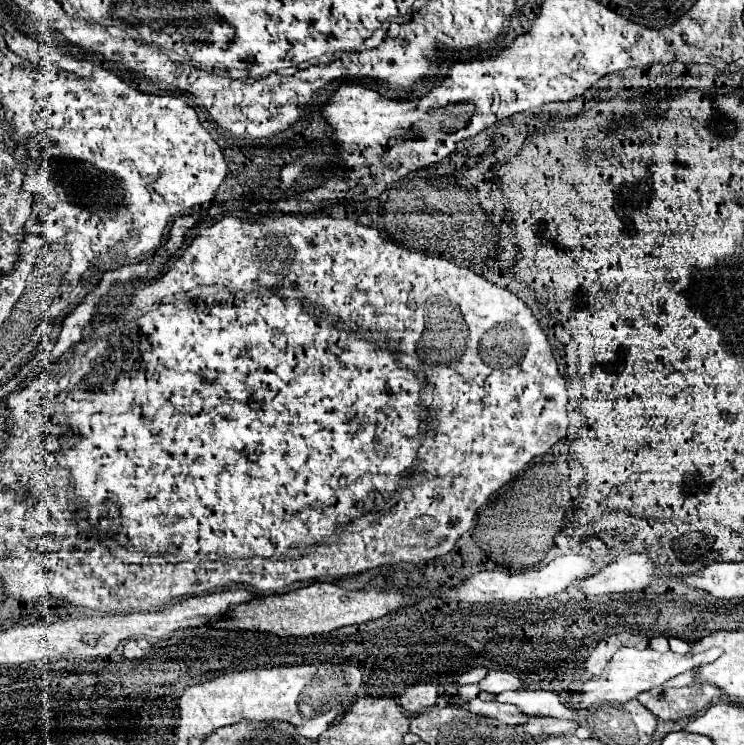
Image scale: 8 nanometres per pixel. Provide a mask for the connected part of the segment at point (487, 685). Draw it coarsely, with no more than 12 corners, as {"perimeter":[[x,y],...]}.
{"perimeter":[[487,670],[479,690],[521,690],[519,678],[503,670]]}

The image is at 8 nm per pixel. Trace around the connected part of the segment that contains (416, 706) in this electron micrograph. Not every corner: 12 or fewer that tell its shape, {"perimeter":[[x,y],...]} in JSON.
{"perimeter":[[415,684],[399,696],[409,714],[433,706],[437,690],[431,684]]}

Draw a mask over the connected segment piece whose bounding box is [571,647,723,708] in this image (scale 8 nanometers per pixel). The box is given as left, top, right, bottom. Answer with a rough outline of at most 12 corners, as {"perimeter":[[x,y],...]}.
{"perimeter":[[619,648],[573,708],[623,704],[723,650],[675,654]]}

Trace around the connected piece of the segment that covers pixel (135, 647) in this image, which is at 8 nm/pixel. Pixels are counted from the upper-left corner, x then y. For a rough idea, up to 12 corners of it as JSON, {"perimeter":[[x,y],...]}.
{"perimeter":[[122,640],[125,658],[143,658],[142,642]]}

